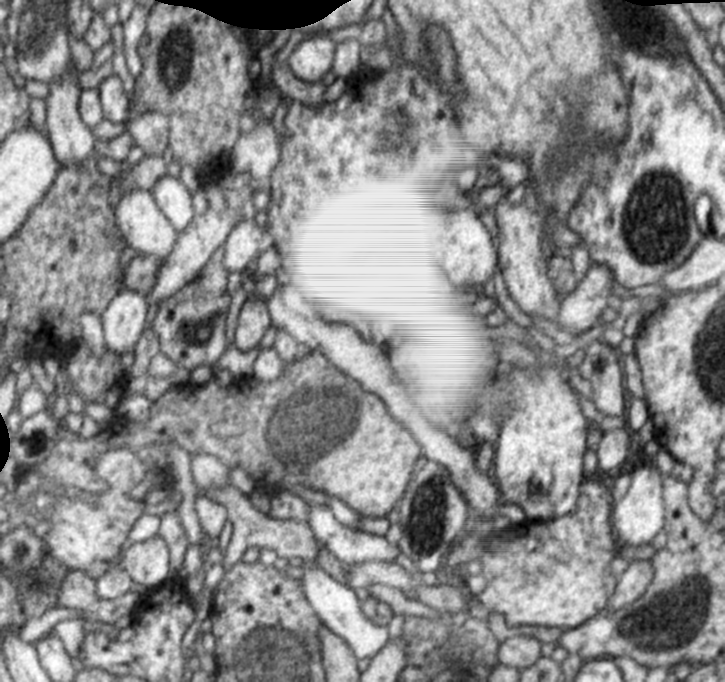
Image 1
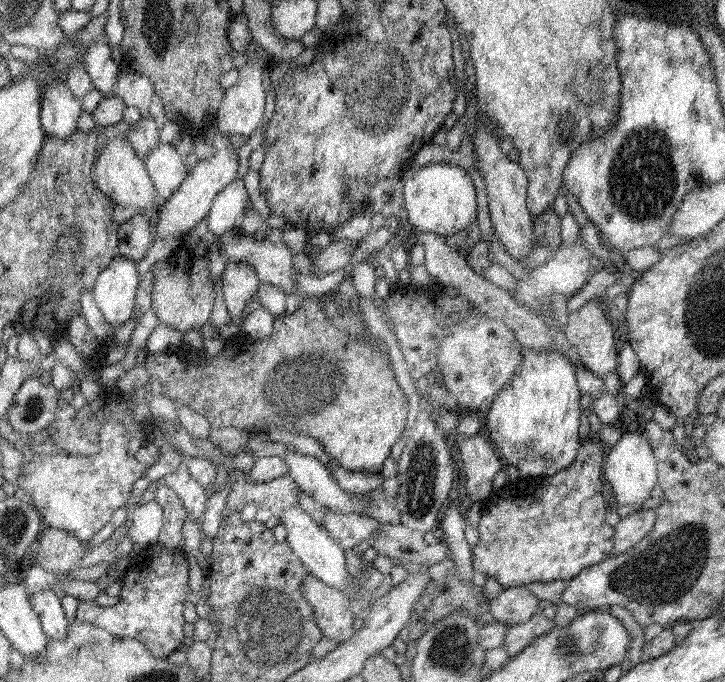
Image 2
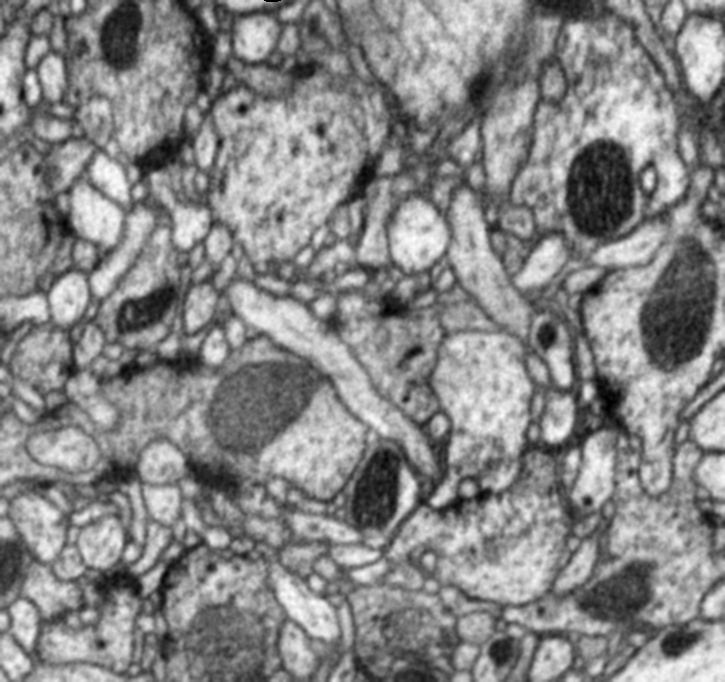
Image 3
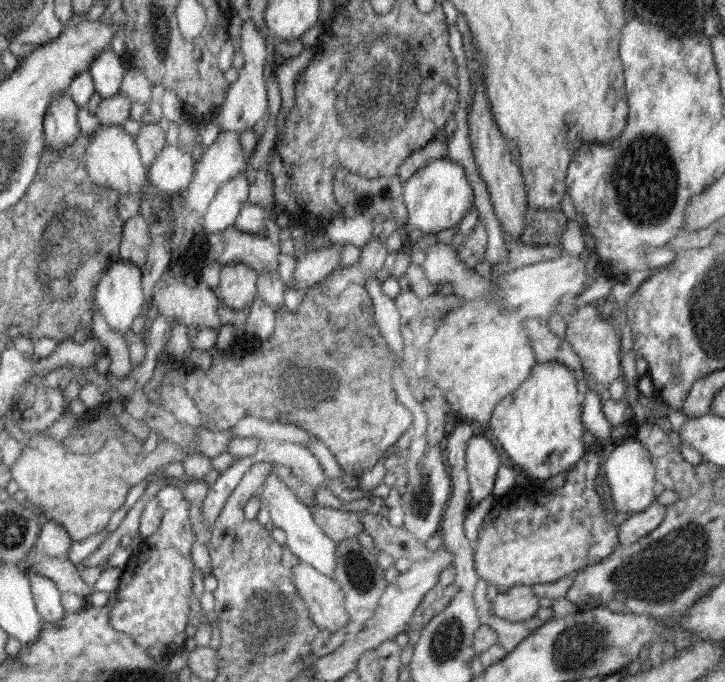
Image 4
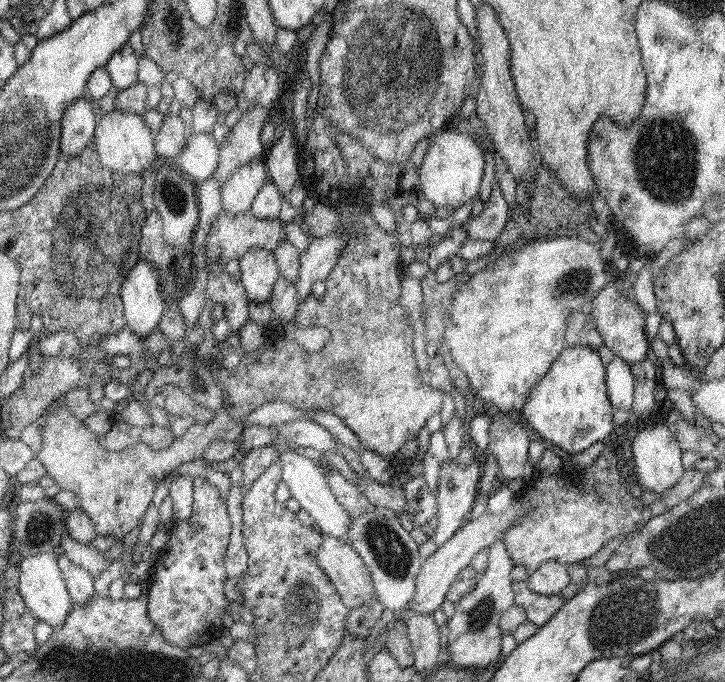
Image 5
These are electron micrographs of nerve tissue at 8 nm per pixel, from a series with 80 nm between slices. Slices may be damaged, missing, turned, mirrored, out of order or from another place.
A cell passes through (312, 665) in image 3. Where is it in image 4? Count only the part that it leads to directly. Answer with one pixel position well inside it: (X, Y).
(325, 600)

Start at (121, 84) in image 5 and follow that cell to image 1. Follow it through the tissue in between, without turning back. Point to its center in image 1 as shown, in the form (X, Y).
(115, 104)

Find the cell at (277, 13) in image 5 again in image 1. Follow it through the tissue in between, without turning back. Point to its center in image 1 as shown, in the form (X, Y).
(311, 60)

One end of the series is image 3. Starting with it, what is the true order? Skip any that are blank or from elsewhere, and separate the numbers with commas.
3, 1, 2, 4, 5

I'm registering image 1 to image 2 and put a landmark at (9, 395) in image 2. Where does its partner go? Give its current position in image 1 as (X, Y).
(18, 428)

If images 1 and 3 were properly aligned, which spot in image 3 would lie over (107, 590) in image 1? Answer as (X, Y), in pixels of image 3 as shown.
(59, 572)

